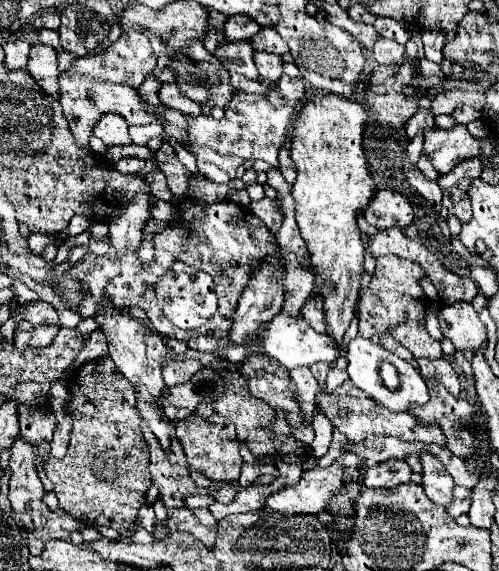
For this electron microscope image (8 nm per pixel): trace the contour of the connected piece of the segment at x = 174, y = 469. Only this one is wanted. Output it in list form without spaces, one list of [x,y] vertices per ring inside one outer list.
[[[142,423],[142,433],[150,447],[152,481],[156,487],[160,487],[160,497],[166,503],[168,513],[172,513],[176,507],[184,505],[184,497],[188,493],[196,493],[196,485],[188,475],[186,455],[176,437],[174,445],[170,445],[170,453],[162,453],[158,437],[154,437],[150,429],[146,429],[146,423]]]

